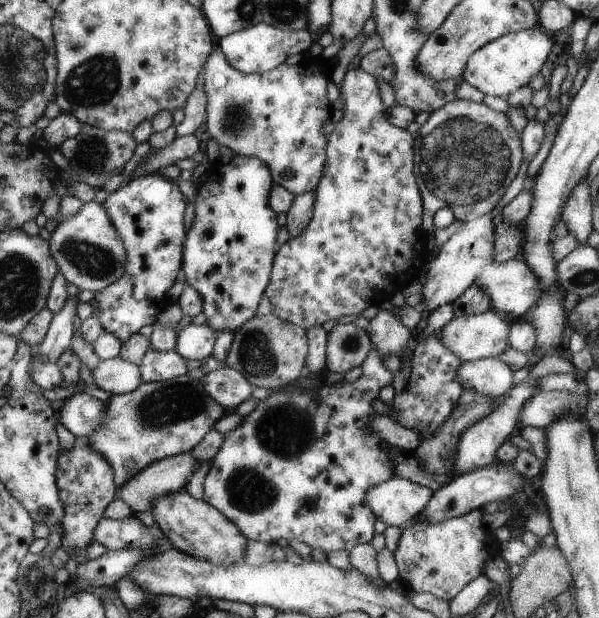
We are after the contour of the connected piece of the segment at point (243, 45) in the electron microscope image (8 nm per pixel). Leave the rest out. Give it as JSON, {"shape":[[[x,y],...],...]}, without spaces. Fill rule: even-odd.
{"shape":[[[261,21],[257,25],[236,31],[235,33],[222,37],[218,42],[223,50],[227,61],[244,74],[260,74],[271,71],[293,53],[308,53],[309,47],[313,45],[315,39],[307,29],[302,30],[282,30],[273,25]]]}

